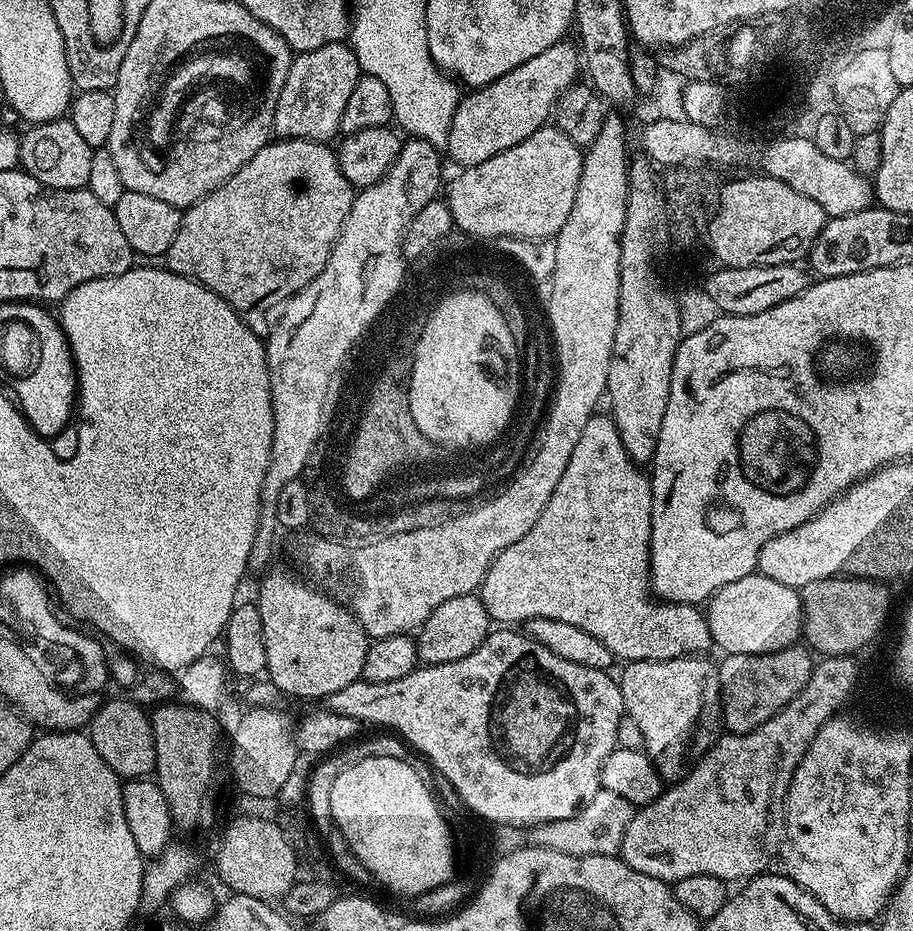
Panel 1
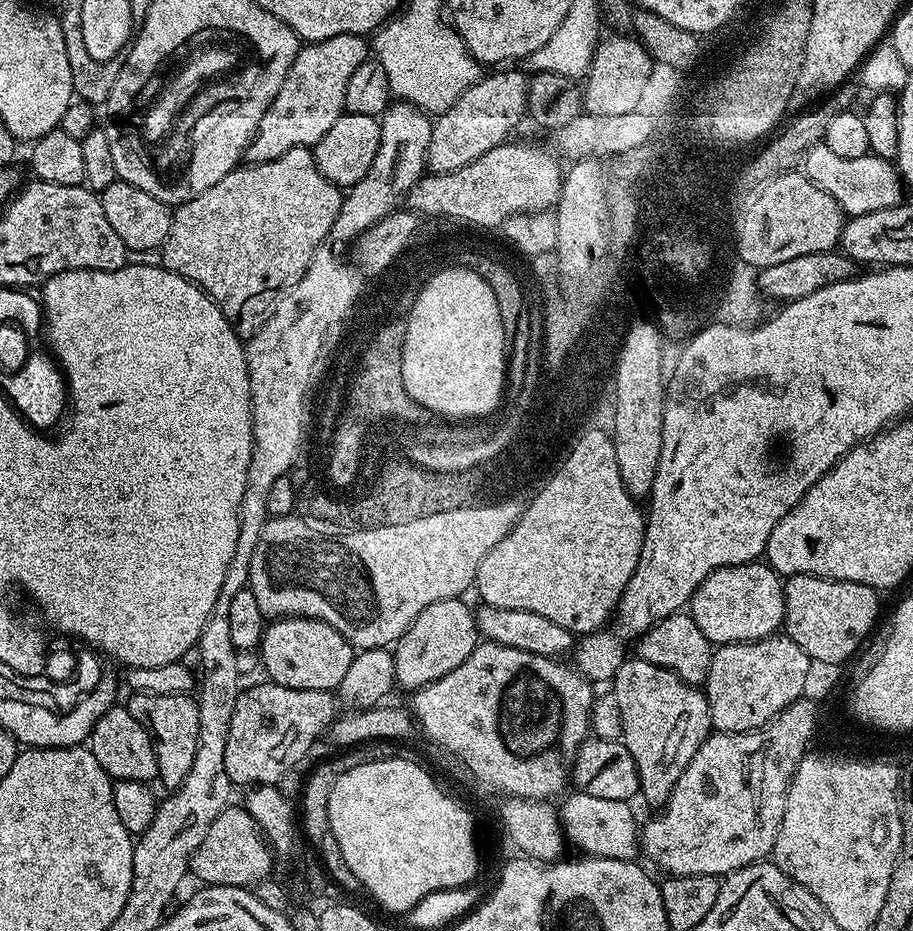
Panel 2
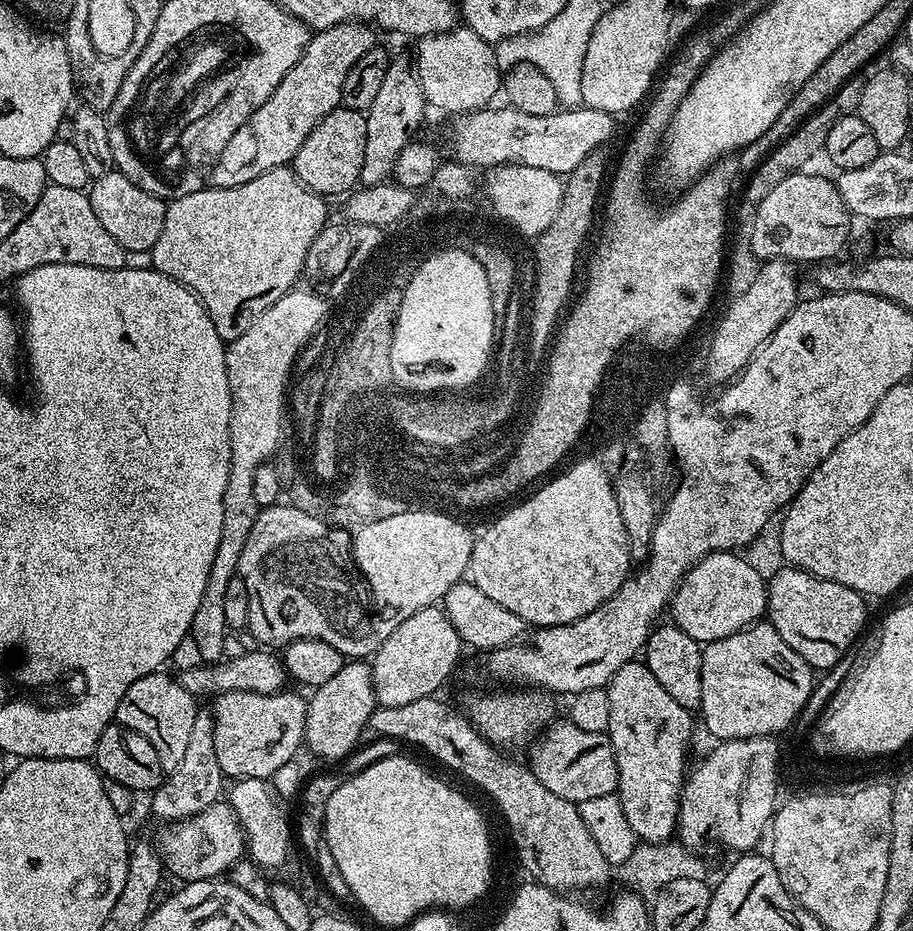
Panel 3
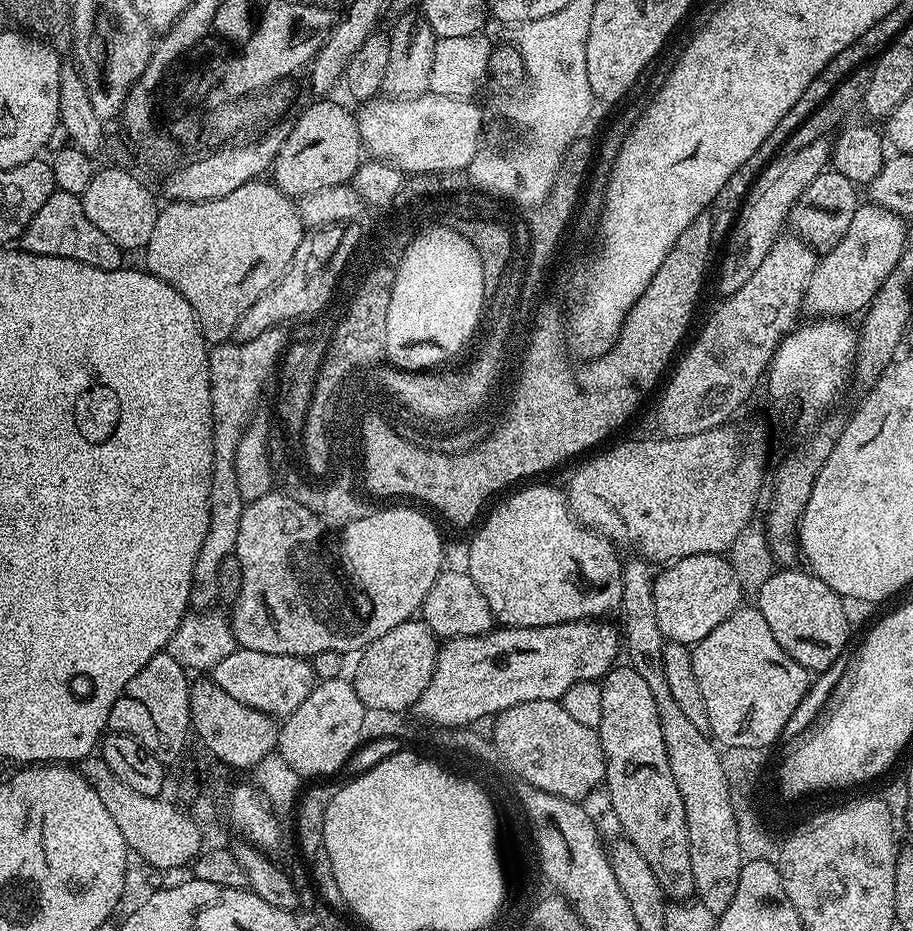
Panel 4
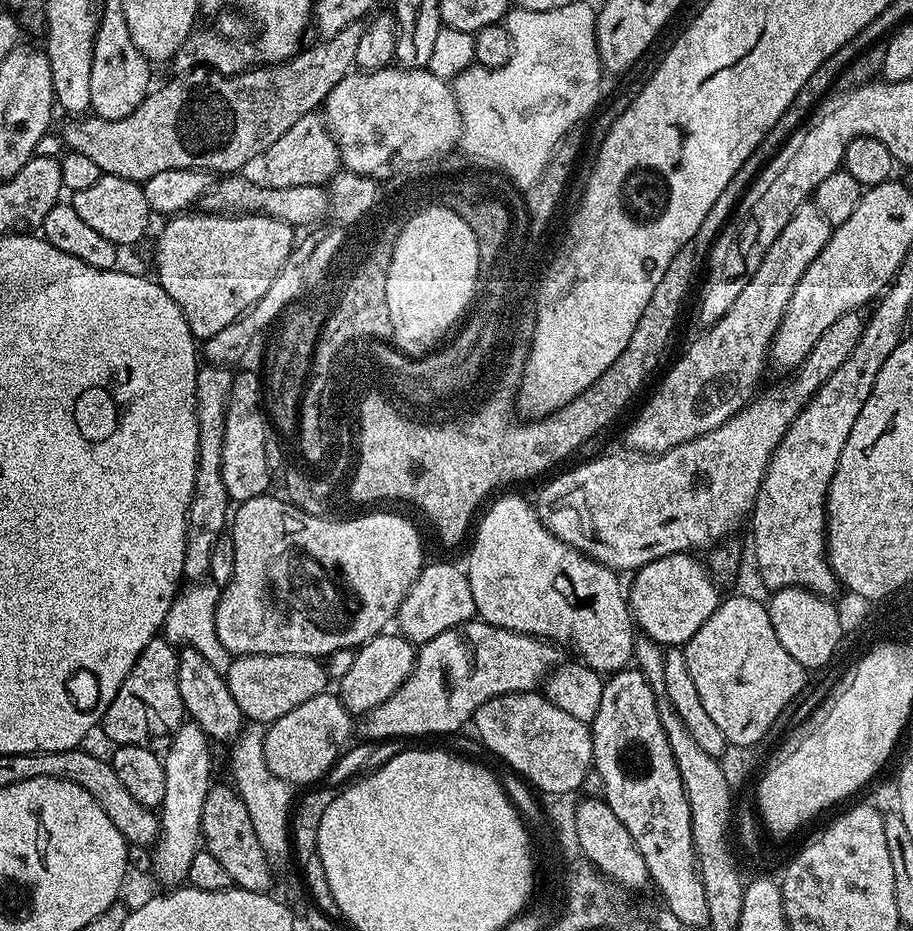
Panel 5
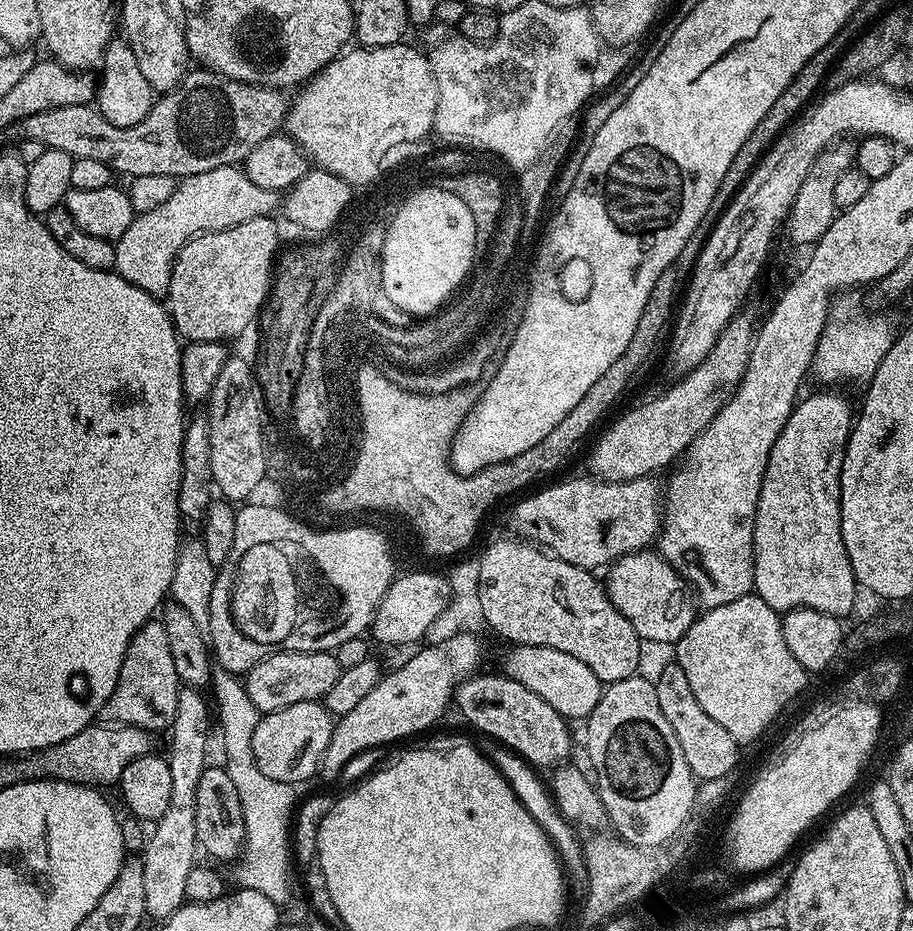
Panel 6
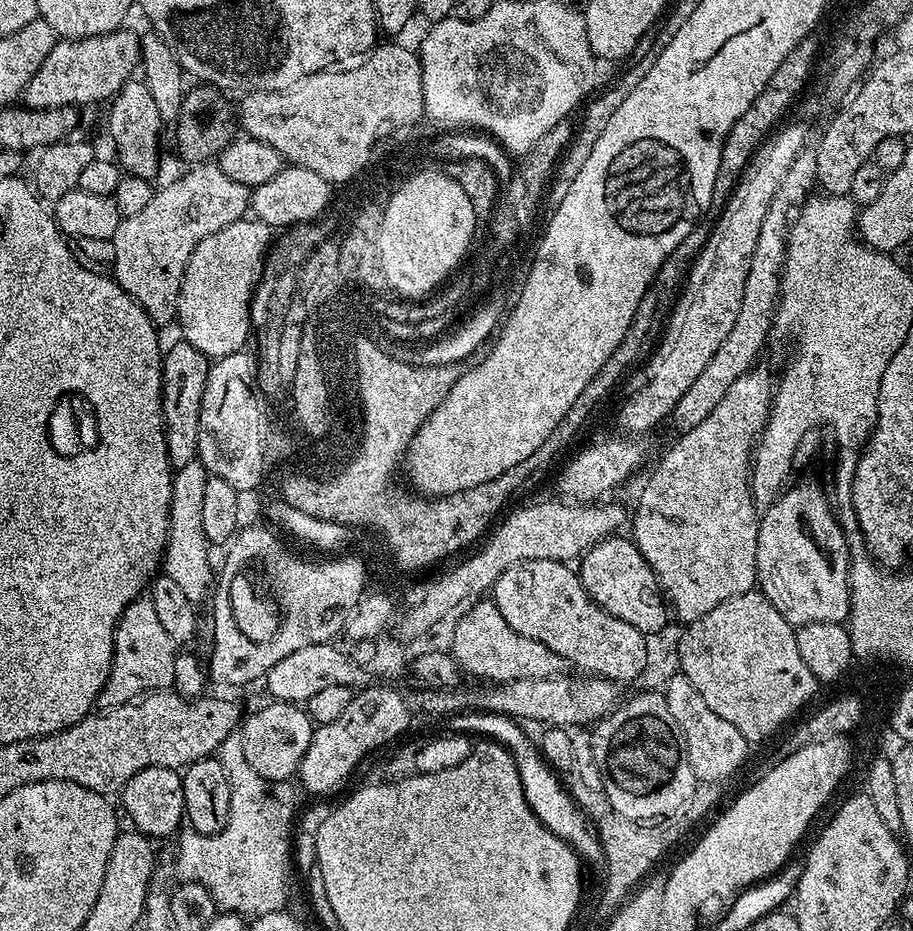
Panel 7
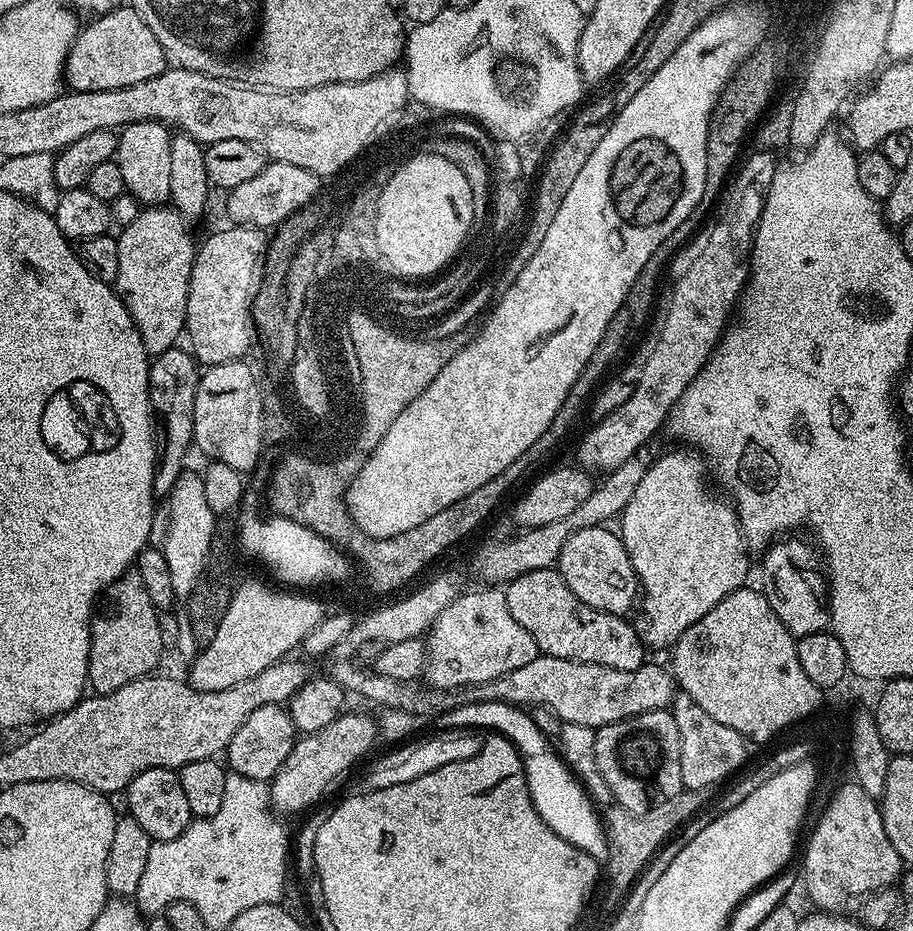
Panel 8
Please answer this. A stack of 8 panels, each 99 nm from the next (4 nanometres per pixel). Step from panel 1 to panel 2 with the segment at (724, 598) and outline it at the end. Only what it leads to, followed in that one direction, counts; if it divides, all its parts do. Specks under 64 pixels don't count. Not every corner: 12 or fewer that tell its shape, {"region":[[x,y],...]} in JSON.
{"region":[[767,562],[714,570],[690,614],[713,644],[779,633],[784,586]]}

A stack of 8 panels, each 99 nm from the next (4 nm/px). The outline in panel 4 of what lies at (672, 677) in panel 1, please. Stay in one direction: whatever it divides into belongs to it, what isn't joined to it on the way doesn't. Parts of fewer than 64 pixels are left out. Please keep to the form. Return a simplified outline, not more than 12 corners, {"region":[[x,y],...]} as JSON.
{"region":[[642,674],[600,684],[604,784],[665,897],[695,893],[686,810]]}

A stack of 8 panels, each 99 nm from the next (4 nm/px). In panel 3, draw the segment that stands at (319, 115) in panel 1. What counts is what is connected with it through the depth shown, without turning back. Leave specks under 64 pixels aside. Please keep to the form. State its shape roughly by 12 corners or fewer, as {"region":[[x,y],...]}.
{"region":[[359,20],[321,28],[210,168],[214,188],[287,167],[377,47]]}

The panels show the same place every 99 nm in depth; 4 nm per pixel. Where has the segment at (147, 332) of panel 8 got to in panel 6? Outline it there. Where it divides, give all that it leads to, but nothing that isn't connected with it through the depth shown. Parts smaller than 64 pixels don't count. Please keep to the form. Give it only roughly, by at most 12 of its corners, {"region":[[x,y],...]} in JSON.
{"region":[[236,166],[185,176],[115,240],[114,271],[163,297],[188,240],[281,193]]}

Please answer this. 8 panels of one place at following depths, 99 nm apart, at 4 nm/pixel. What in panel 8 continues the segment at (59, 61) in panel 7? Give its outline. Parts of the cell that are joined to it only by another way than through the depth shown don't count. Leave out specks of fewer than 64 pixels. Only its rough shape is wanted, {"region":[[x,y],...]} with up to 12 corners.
{"region":[[127,6],[81,27],[64,63],[73,92],[146,82],[169,67]]}

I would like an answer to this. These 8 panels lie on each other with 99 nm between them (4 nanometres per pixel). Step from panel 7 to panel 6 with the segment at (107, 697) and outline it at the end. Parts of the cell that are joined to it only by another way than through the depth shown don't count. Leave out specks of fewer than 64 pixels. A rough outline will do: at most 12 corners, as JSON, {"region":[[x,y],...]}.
{"region":[[166,626],[134,634],[118,686],[112,726],[172,727],[181,687]]}

